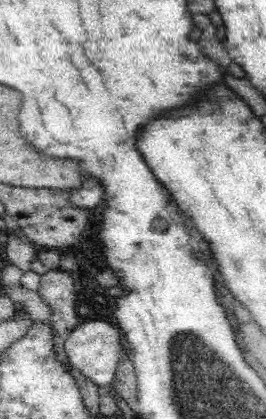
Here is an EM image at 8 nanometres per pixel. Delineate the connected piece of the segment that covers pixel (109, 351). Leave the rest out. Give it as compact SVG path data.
M89 320L82 322L80 326L75 326L74 330L67 335L64 343L64 352L69 363L80 370L86 378L90 378L99 388L112 386L114 374L116 374L116 366L121 357L122 345L120 344L120 333L116 327L112 327L109 323L99 320Z

